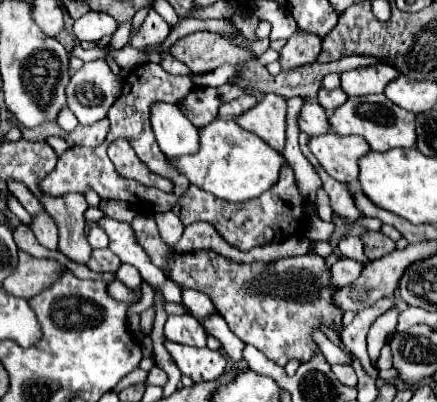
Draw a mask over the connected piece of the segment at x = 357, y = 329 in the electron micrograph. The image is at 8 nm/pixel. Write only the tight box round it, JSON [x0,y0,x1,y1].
[341,298,393,379]

